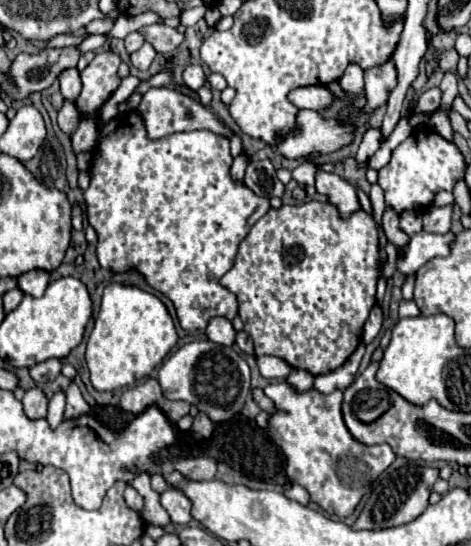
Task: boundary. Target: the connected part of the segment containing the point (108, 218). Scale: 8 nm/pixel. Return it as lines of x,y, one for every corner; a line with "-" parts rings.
136,110
118,114
98,130
92,182
86,188
84,198
88,222
98,234
96,254
100,266
112,272
126,272
130,268
142,272
152,288
160,290
174,302
184,330
204,330
216,316
232,320
238,314
236,296
220,286
220,278
232,268
238,244
246,238
250,226
270,210
266,198
256,196
242,182
230,178
230,166
232,156
228,138
216,136
210,130
170,134
168,140
150,140

